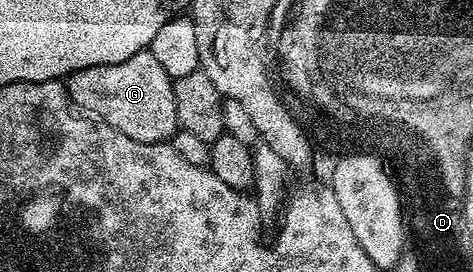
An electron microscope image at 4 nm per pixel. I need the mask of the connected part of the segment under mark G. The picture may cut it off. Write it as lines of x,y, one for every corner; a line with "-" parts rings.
148,50
132,54
124,62
76,70
65,77
64,83
69,103
75,109
120,130
120,134
128,134
136,142
160,144
179,131
174,81

